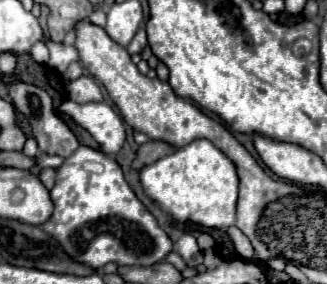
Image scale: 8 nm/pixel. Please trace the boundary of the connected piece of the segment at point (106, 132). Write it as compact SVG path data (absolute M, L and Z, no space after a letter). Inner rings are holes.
M64 100L58 106L58 112L68 114L76 124L88 130L106 154L116 154L122 148L124 144L122 118L106 102L78 104L72 100Z

